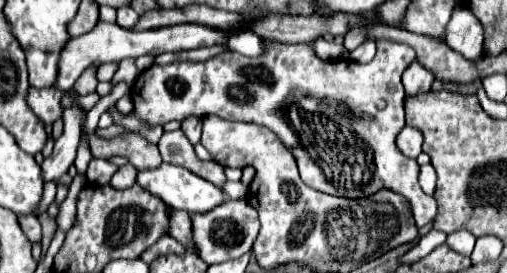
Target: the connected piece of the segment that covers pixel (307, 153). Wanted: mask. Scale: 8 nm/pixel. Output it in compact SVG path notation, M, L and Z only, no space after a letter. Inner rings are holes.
M266 40L264 42L264 52L258 56L258 58L248 58L248 56L242 56L238 52L232 52L228 48L224 48L218 56L212 56L204 62L172 62L172 64L166 64L166 66L150 66L148 70L144 70L134 88L132 88L132 102L134 102L134 114L138 118L142 118L144 122L148 124L166 124L170 120L186 120L188 116L208 116L208 114L216 114L224 120L238 120L238 122L252 122L252 124L260 124L268 130L272 130L282 144L286 144L286 148L292 152L292 156L296 158L298 162L298 170L300 170L300 178L314 190L318 192L324 192L324 194L332 194L332 196L344 196L344 198L364 198L364 196L370 196L374 192L378 192L380 188L388 188L388 190L394 190L398 194L402 194L404 198L408 198L410 206L412 206L412 214L414 214L414 220L416 220L416 226L422 228L430 222L434 222L436 218L436 200L434 196L426 196L418 184L418 172L420 172L420 166L416 160L412 158L406 158L398 148L396 148L396 136L398 132L404 128L404 86L400 82L400 76L402 72L408 68L408 64L414 60L414 48L410 48L408 44L400 44L400 42L392 42L392 40L376 40L376 55L372 62L368 64L358 64L358 62L326 62L322 58L316 56L314 48L310 42L306 44L282 44L282 42L274 42L274 40Z

